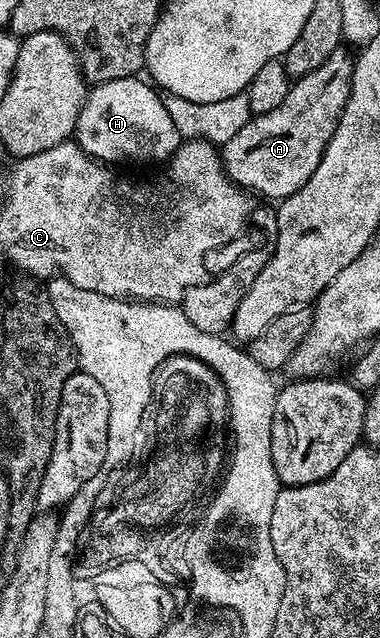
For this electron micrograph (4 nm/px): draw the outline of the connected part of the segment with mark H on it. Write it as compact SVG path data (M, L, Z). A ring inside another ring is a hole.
M137 76L115 78L88 89L79 110L75 143L90 160L100 160L106 166L157 164L160 160L168 161L183 143L175 122L171 122L171 114L167 114L162 93L152 83L142 80Z

